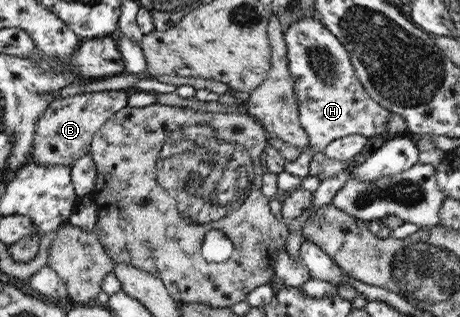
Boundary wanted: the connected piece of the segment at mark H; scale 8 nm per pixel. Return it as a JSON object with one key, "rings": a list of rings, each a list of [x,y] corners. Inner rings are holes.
{"rings":[[[314,16],[306,17],[288,26],[284,33],[284,40],[287,48],[288,70],[298,99],[299,121],[307,132],[309,146],[314,148],[314,153],[323,153],[330,143],[344,136],[360,135],[369,139],[375,134],[386,134],[385,128],[393,112],[378,104],[365,91],[354,72],[348,52],[330,30],[327,30]]]}

